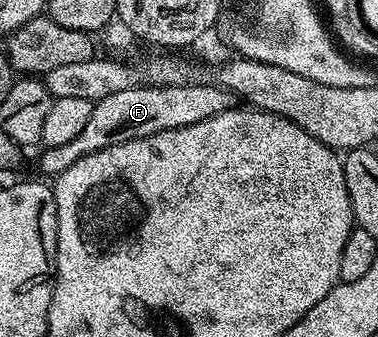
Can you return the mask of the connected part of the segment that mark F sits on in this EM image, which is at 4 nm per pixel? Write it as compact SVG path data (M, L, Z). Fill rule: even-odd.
M173 84L172 86L134 86L125 88L125 92L113 92L113 96L105 96L95 103L85 128L69 144L57 144L46 147L39 158L39 170L43 174L57 176L81 160L81 156L89 156L98 150L104 150L117 144L125 144L129 140L148 138L157 132L165 132L173 128L185 128L189 124L201 124L201 120L213 120L213 116L221 116L221 112L236 109L237 99L233 92L215 84Z

